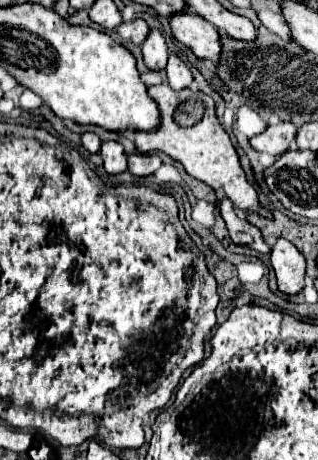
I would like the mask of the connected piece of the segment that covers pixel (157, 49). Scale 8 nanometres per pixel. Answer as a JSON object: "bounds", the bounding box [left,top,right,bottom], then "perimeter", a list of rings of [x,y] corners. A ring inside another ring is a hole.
{"bounds":[141,29,167,71],"perimeter":[[[153,29],[149,33],[149,37],[141,45],[141,49],[143,49],[143,61],[151,71],[163,71],[165,69],[165,65],[167,65],[167,43],[157,29]]]}

